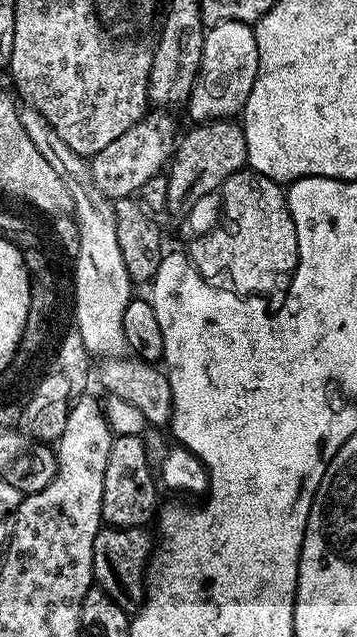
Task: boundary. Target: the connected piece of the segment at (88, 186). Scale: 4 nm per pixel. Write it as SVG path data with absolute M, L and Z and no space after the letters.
M24 107L19 112L27 136L34 141L42 157L53 166L54 173L62 178L63 185L70 193L72 213L79 225L79 249L73 262L75 328L91 356L98 356L98 359L125 358L129 350L124 315L126 307L134 298L134 284L118 246L115 204L94 185L91 164L83 156L74 153L37 110Z

